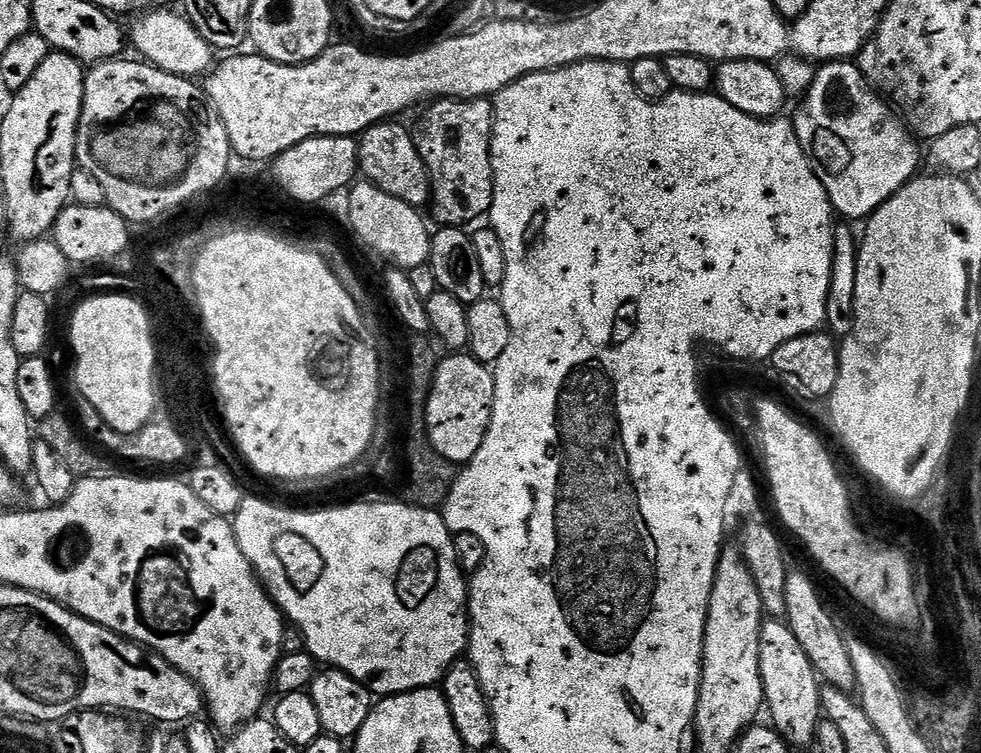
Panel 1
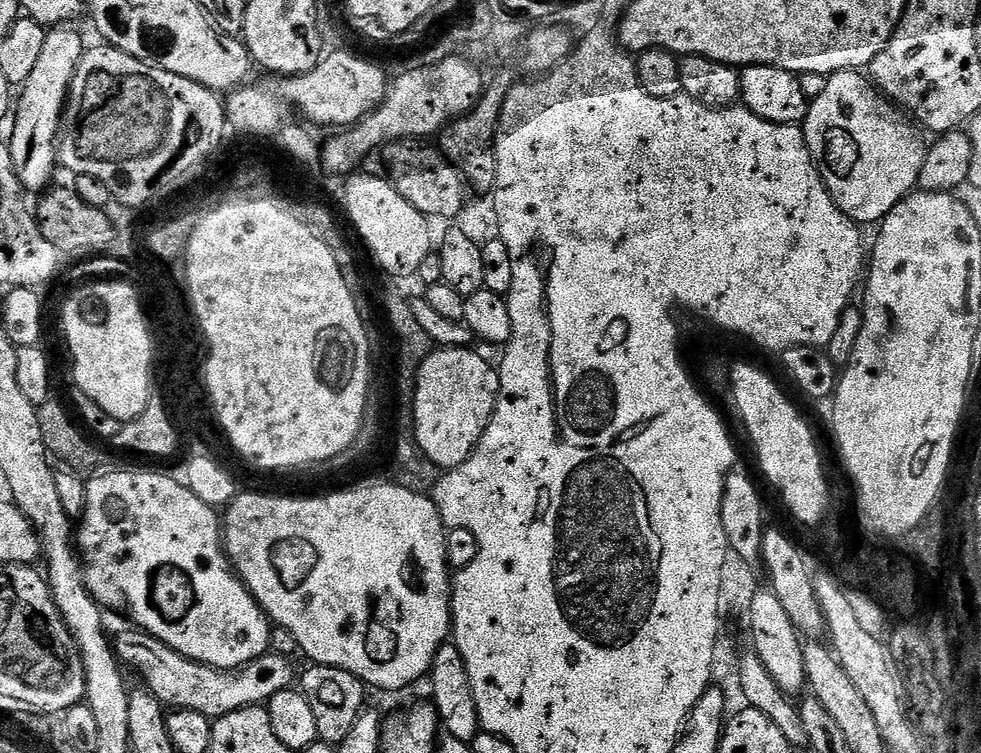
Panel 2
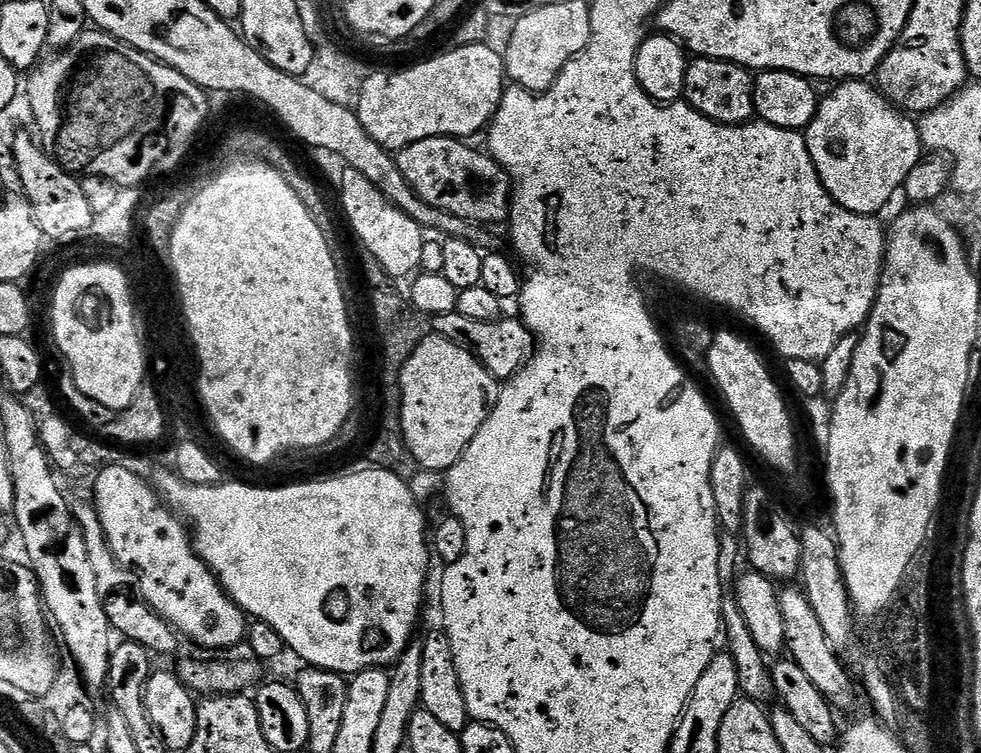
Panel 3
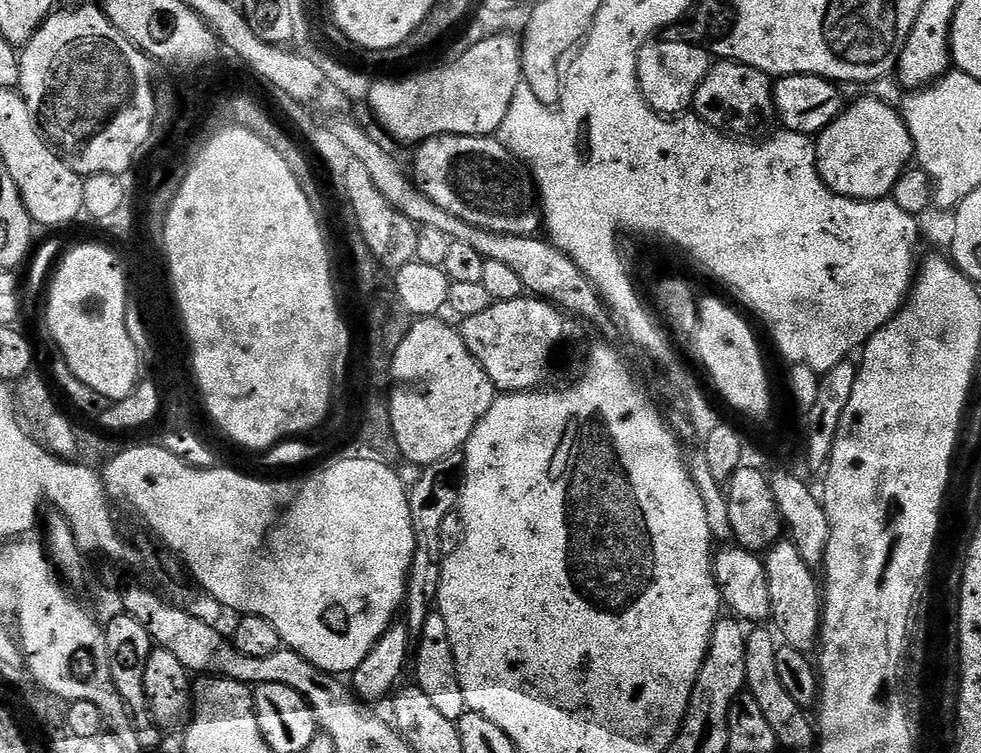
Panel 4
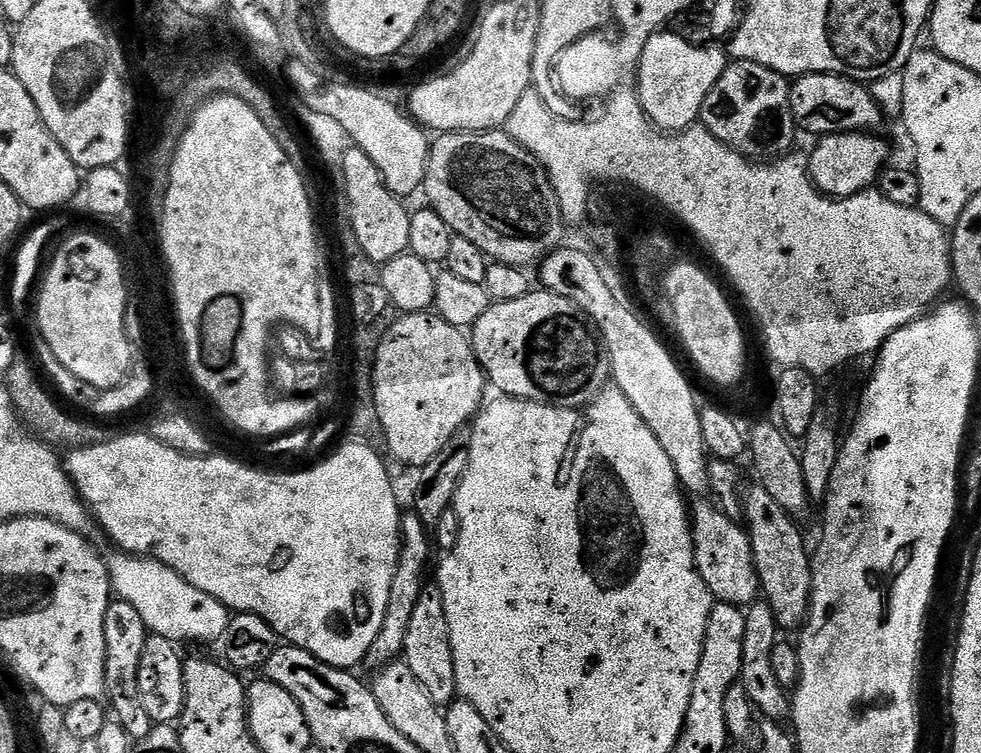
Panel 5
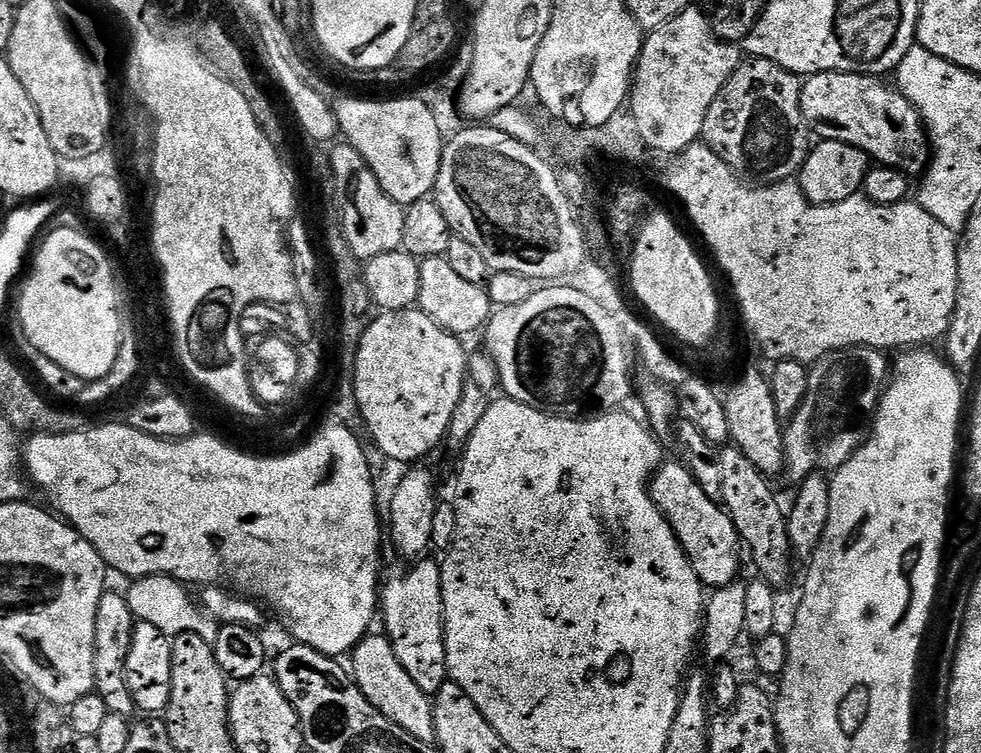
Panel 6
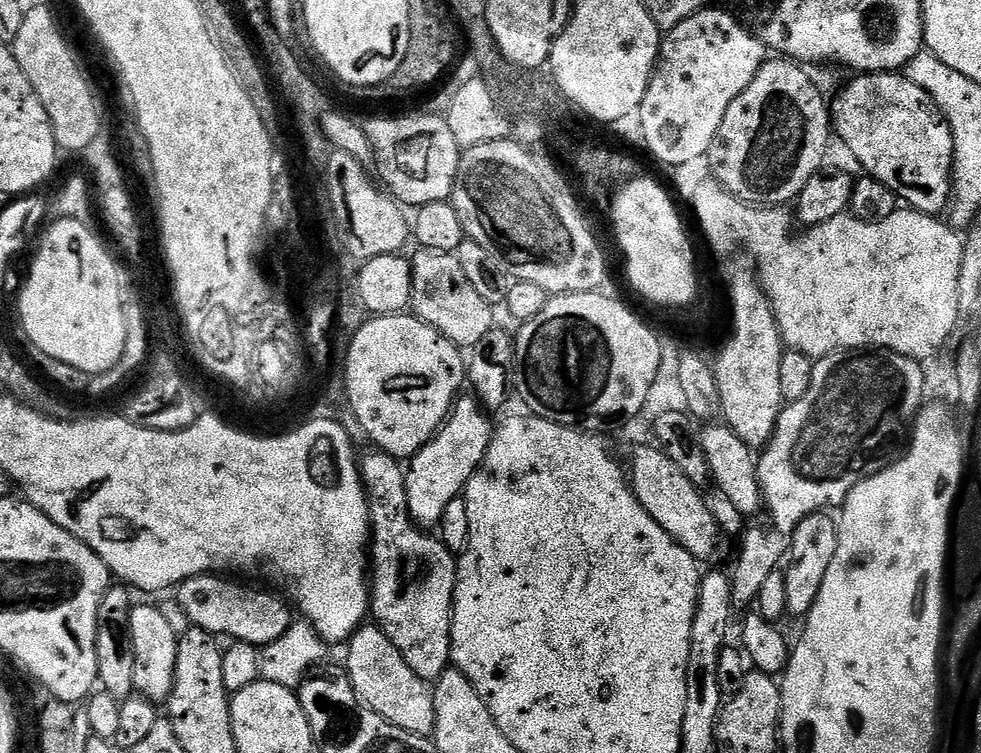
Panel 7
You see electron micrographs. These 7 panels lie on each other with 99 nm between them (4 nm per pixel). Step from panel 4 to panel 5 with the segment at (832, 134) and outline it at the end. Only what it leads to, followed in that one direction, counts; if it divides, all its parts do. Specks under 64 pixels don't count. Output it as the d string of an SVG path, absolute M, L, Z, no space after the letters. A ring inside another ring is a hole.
M837 132L834 136L823 137L819 141L816 153L810 159L810 175L812 183L829 198L854 198L859 192L869 191L879 181L888 160L888 144L879 140L876 134L866 132Z

